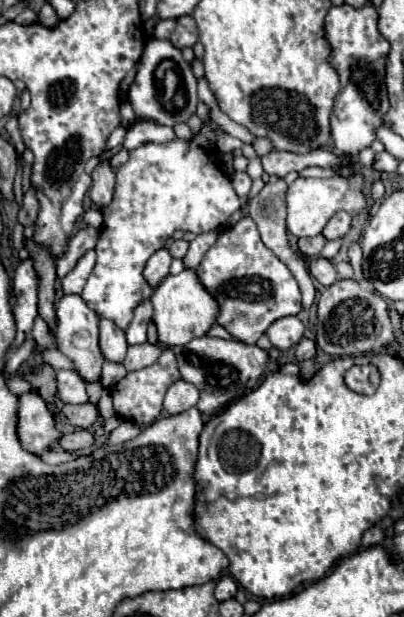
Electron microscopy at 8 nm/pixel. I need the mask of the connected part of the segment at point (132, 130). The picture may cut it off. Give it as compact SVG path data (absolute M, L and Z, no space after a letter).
M137 119L125 133L125 141L123 147L133 151L135 147L139 147L141 143L165 143L175 139L175 133L171 127L167 125L159 125L151 119Z

